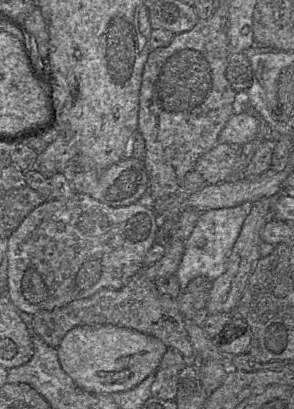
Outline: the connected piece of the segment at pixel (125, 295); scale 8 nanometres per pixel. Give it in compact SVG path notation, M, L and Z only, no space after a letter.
M144 271L135 274L121 289L102 289L88 298L75 300L53 310L42 310L33 315L34 331L54 348L59 347L64 336L74 327L102 325L120 326L151 335L167 347L179 351L188 361L197 355L177 300L160 293L156 284L146 277Z

